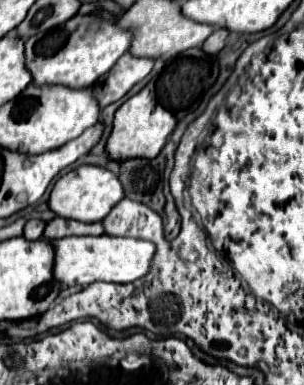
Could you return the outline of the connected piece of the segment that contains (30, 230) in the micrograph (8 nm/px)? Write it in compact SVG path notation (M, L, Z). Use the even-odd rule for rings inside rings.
M31 219L31 221L27 221L27 225L25 225L23 237L29 239L29 241L37 241L37 239L43 237L43 231L45 231L45 221L41 221L41 219Z

